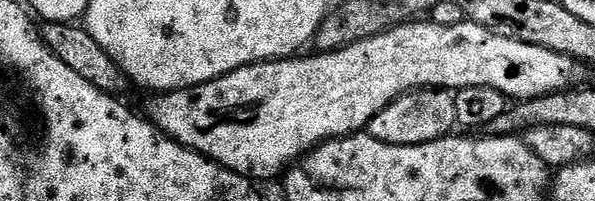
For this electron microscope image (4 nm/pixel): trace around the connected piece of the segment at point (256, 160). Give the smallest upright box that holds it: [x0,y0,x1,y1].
[149,22,573,177]

